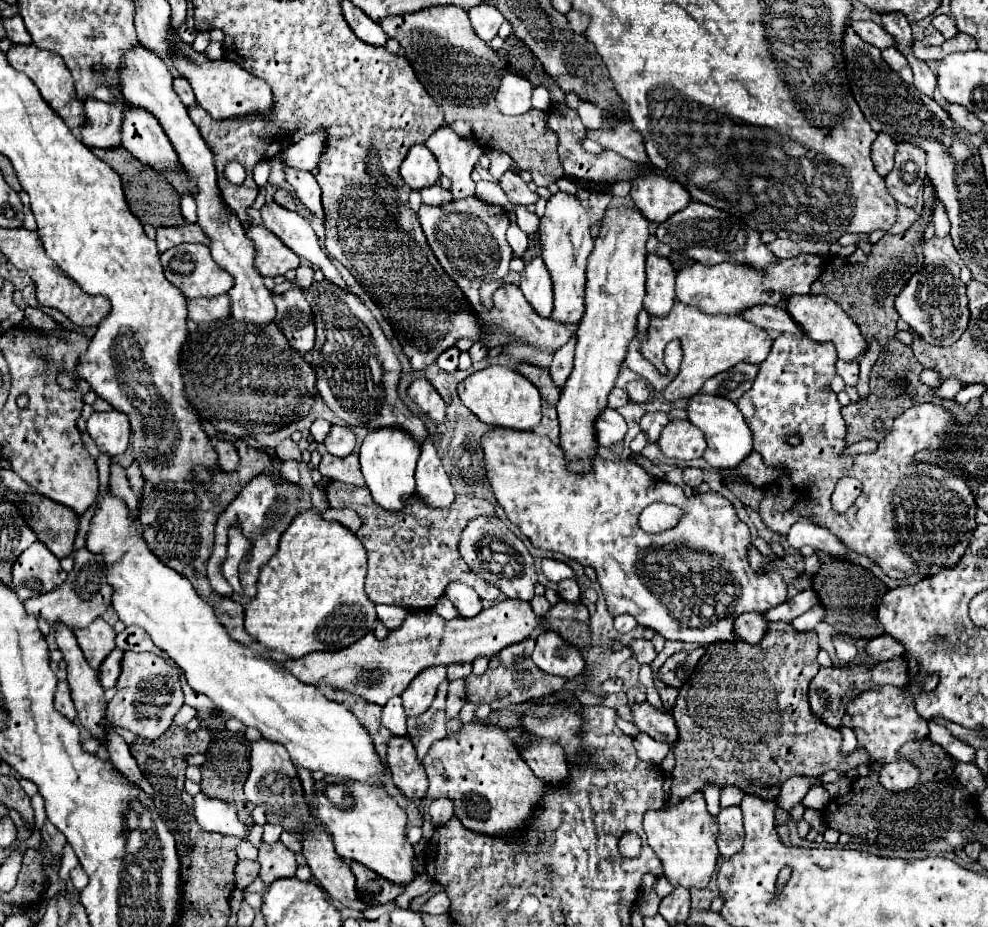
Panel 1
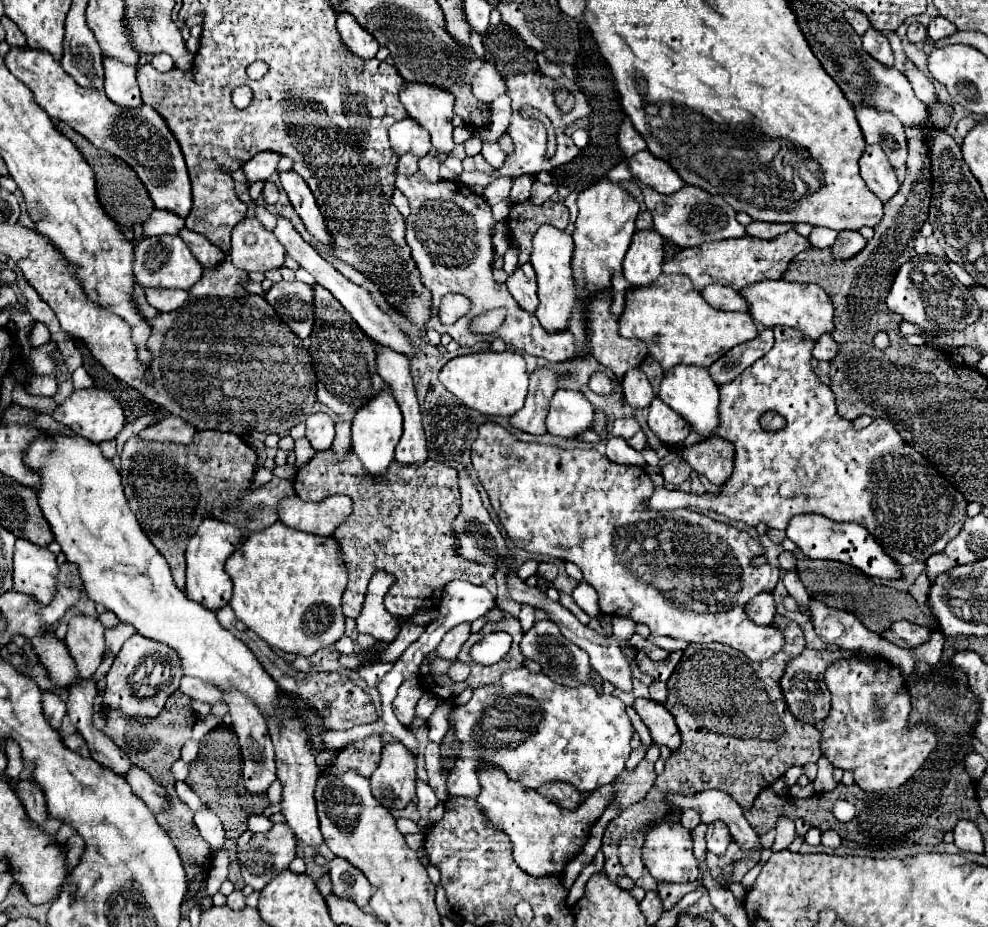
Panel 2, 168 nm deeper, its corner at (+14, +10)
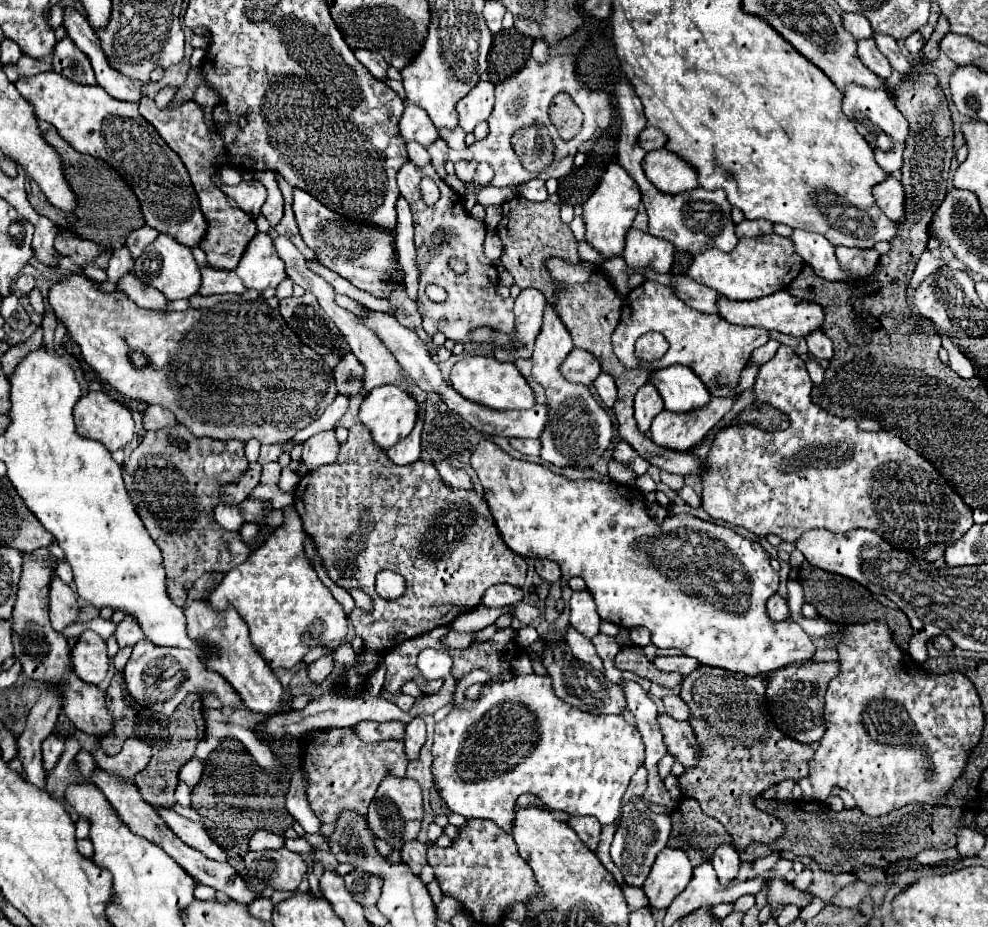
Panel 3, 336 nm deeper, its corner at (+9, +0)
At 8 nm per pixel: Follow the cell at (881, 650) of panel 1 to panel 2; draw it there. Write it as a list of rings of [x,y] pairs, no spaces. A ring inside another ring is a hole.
[[[895,622],[891,626],[893,634],[899,634],[903,640],[907,640],[911,646],[921,646],[931,640],[931,630],[925,626],[917,626],[911,622]]]

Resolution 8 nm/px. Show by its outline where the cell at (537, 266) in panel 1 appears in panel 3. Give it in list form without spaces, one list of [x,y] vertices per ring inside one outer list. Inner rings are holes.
[[[526,288],[514,300],[514,314],[516,314],[516,350],[514,354],[496,350],[496,360],[514,362],[516,358],[530,358],[534,340],[542,326],[542,312],[544,312],[544,294],[536,288]]]

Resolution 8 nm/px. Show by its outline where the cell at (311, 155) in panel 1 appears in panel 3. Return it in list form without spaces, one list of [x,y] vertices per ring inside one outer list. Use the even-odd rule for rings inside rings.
[[[216,178],[218,186],[240,206],[240,210],[244,210],[246,214],[250,214],[252,218],[256,218],[260,214],[260,208],[266,200],[266,188],[260,180],[252,178],[252,180],[244,180],[238,186],[226,186]]]

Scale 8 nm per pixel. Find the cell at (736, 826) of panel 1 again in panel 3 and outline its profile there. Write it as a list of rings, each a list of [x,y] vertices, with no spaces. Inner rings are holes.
[[[720,844],[720,846],[714,850],[712,866],[714,866],[716,874],[718,874],[720,884],[726,884],[728,880],[736,878],[736,874],[738,874],[738,864],[740,864],[740,856],[738,856],[738,852],[736,852],[730,844]]]

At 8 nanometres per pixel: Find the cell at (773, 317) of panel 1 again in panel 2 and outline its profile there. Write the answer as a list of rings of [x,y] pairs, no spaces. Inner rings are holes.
[[[709,284],[709,288],[703,288],[699,294],[703,296],[703,300],[709,306],[713,306],[717,310],[747,312],[745,300],[733,288],[727,288],[727,286],[721,286],[721,284]]]

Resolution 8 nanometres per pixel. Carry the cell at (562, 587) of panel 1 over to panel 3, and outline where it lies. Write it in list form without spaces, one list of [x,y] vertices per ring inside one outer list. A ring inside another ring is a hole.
[[[534,560],[534,562],[536,562],[536,572],[540,574],[542,580],[554,584],[554,582],[558,582],[562,578],[560,568],[558,568],[556,562],[550,562],[550,560]]]

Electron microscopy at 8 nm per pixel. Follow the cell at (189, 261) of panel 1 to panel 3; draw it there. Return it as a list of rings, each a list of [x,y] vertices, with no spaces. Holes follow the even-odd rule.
[[[160,234],[154,244],[150,244],[134,264],[134,274],[148,286],[154,286],[160,290],[168,300],[180,300],[180,298],[190,298],[198,292],[200,286],[200,268],[188,250],[188,246],[176,242],[172,236]]]

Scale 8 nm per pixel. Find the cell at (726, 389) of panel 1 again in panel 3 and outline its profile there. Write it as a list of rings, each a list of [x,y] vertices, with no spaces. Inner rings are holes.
[[[768,340],[764,346],[760,346],[760,348],[756,348],[754,352],[752,352],[752,356],[750,356],[750,360],[748,360],[748,364],[758,364],[758,366],[762,366],[764,362],[768,362],[768,360],[772,360],[774,358],[774,354],[776,354],[776,350],[778,350],[778,346],[780,346],[780,342],[776,342],[776,340]]]

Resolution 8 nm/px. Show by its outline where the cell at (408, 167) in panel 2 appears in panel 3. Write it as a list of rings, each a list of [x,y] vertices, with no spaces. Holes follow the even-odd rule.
[[[410,144],[406,146],[408,148],[408,156],[410,156],[410,162],[418,168],[424,168],[430,164],[430,154],[422,148],[422,146],[416,146],[416,144]]]

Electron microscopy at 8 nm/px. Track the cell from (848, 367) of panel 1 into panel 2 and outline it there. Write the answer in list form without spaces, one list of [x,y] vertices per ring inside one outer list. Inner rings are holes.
[[[829,334],[821,336],[821,340],[815,340],[815,346],[813,346],[813,358],[829,362],[829,360],[833,360],[835,354],[837,354],[837,344],[835,344],[835,340],[833,340]]]

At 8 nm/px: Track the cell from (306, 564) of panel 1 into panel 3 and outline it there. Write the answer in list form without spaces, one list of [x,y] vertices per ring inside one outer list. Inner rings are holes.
[[[292,506],[286,508],[286,520],[282,526],[278,526],[266,542],[250,554],[250,558],[242,564],[224,574],[224,580],[218,584],[218,588],[210,594],[212,606],[224,608],[228,602],[236,606],[238,614],[244,618],[244,622],[250,628],[250,640],[258,654],[272,666],[272,668],[292,668],[302,662],[302,658],[316,646],[340,646],[346,644],[346,614],[344,608],[334,600],[328,586],[322,584],[316,570],[312,568],[310,560],[304,552],[304,526],[300,516]]]

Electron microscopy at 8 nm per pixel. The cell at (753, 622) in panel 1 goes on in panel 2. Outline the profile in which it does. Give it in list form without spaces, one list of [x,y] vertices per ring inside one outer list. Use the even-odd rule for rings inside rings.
[[[765,592],[765,594],[757,594],[749,604],[747,604],[747,614],[749,618],[755,622],[755,624],[761,624],[761,626],[767,626],[773,622],[773,616],[777,614],[777,604],[773,600],[773,594],[771,592]]]

